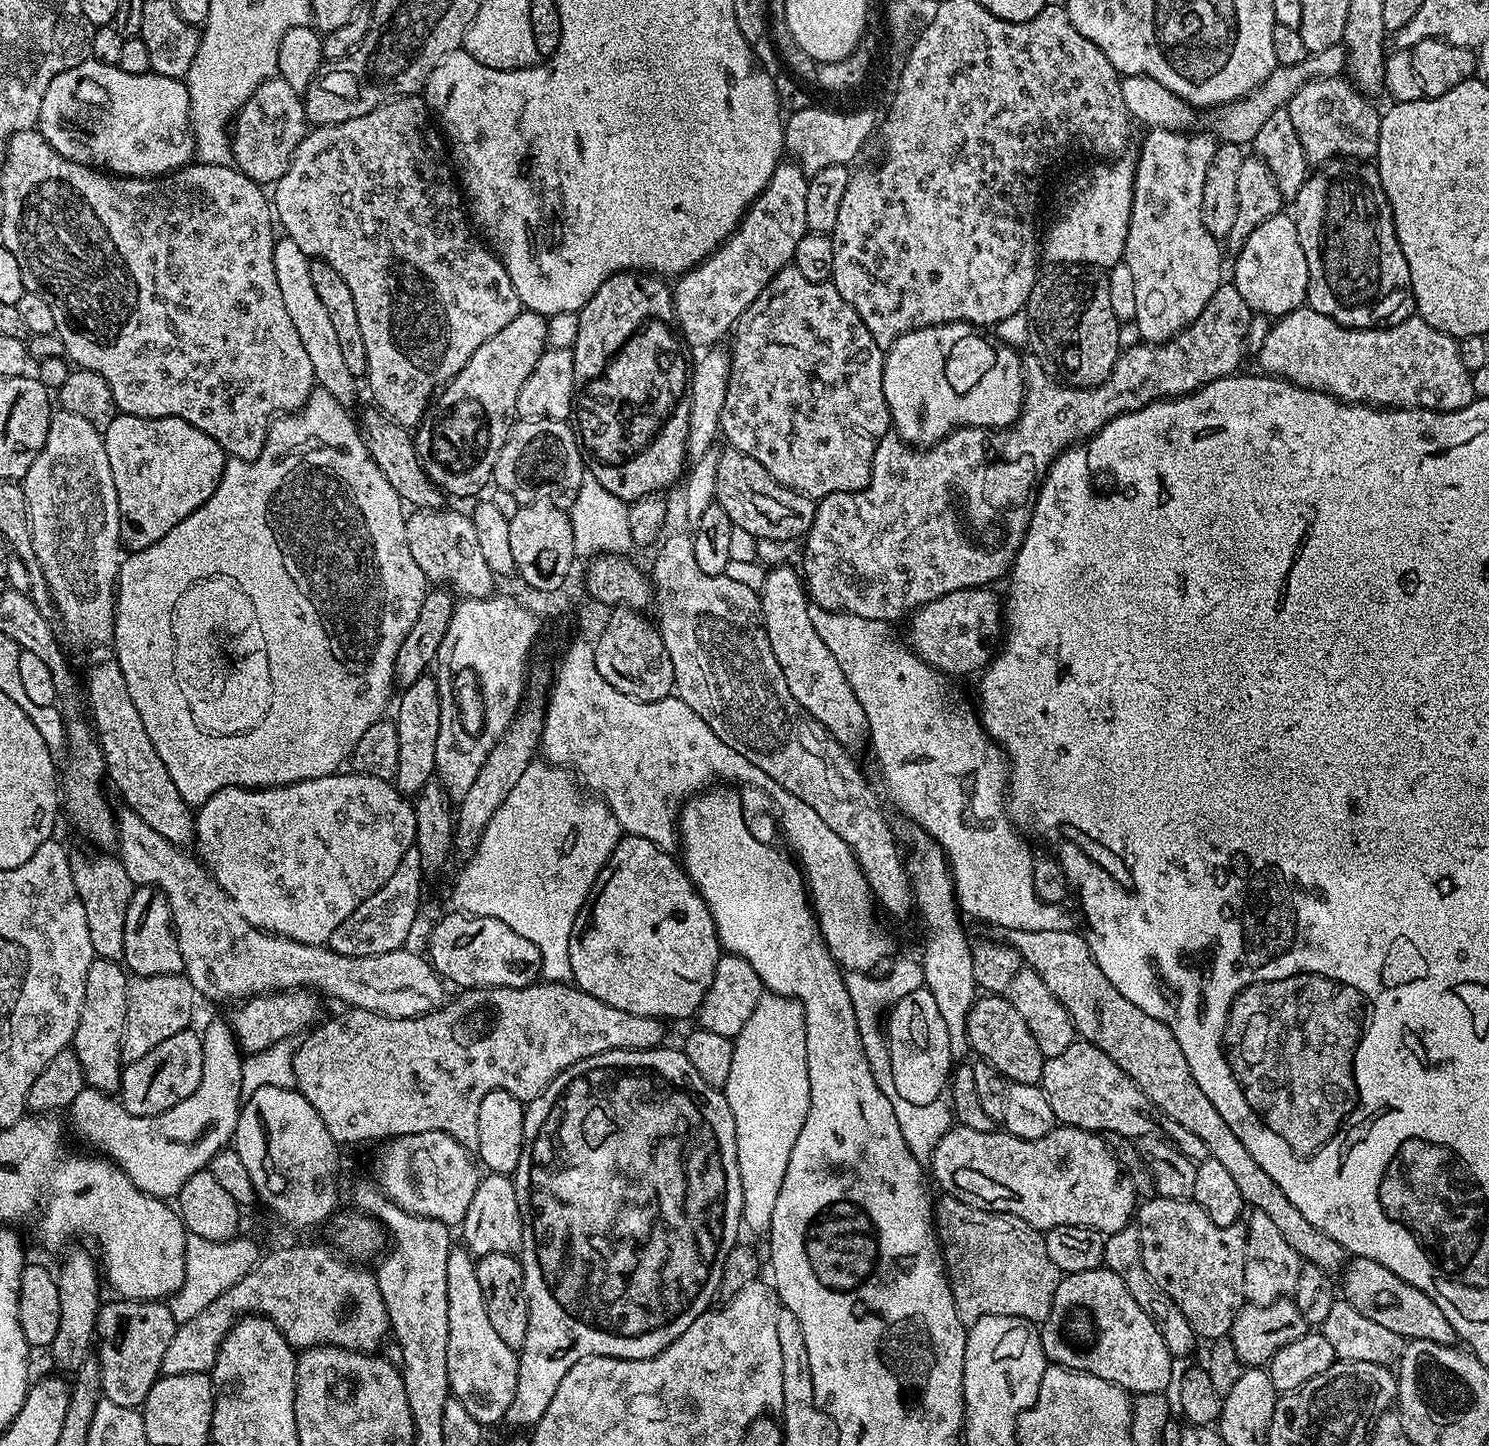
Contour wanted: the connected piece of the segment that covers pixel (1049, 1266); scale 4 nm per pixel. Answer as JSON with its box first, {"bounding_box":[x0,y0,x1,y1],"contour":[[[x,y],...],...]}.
{"bounding_box":[934,1194,1062,1326],"contour":[[[947,1194],[941,1195],[939,1198],[941,1200],[937,1199],[934,1204],[936,1235],[940,1241],[940,1251],[944,1253],[943,1265],[946,1269],[948,1285],[952,1287],[956,1309],[965,1326],[978,1322],[978,1318],[983,1316],[1013,1316],[1014,1318],[1022,1318],[1033,1322],[1044,1321],[1050,1314],[1050,1306],[1054,1302],[1054,1290],[1058,1290],[1062,1274],[1058,1270],[1058,1266],[1054,1266],[1054,1262],[1050,1262],[1050,1254],[1046,1254],[1046,1242],[1043,1235],[1026,1222],[1022,1222],[1022,1218],[1011,1216],[1009,1212],[988,1212],[984,1208],[975,1208]]]}

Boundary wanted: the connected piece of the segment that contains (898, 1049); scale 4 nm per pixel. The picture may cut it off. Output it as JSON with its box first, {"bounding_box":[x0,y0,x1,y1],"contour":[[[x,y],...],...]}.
{"bounding_box":[886,987,954,1105],"contour":[[[925,987],[915,988],[892,1005],[886,1016],[886,1035],[890,1050],[890,1066],[894,1070],[894,1086],[902,1098],[915,1105],[933,1104],[945,1095],[954,1071],[950,1054],[950,1034],[942,1014],[938,1014],[938,1002]]]}

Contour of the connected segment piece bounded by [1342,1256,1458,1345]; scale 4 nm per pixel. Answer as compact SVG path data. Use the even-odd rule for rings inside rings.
M1357 1256L1347 1261L1343 1269L1344 1288L1342 1284L1343 1299L1348 1301L1358 1314L1366 1314L1374 1322L1381 1326L1387 1326L1394 1330L1394 1334L1405 1337L1408 1340L1429 1340L1439 1344L1457 1343L1458 1337L1454 1326L1446 1322L1446 1314L1438 1310L1438 1306L1422 1290L1402 1282L1394 1270L1374 1262L1370 1258Z

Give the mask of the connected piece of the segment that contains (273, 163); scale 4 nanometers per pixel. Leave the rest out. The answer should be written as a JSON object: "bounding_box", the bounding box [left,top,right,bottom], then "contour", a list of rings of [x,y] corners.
{"bounding_box":[230,78,306,185],"contour":[[[279,78],[264,81],[236,113],[230,129],[232,164],[255,184],[275,185],[282,174],[286,174],[294,150],[306,134],[304,124],[306,117],[301,93],[294,91],[286,81]]]}

